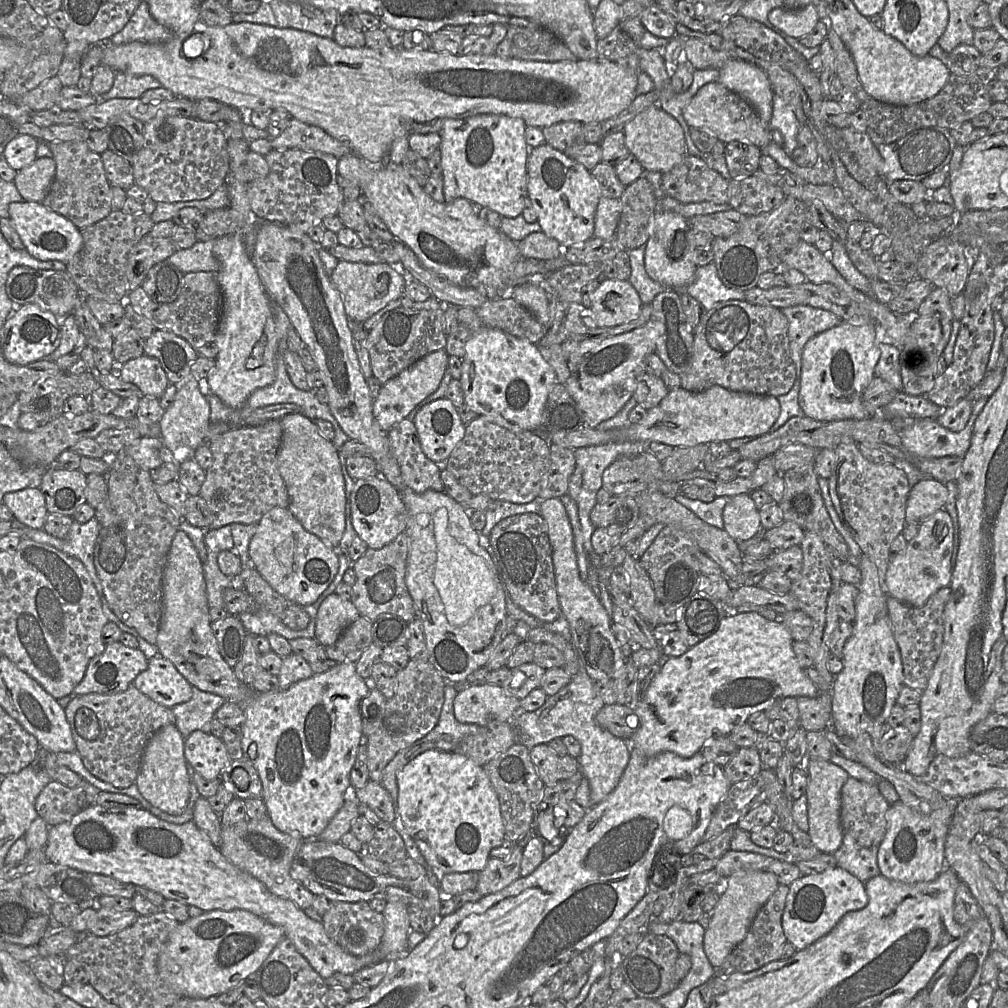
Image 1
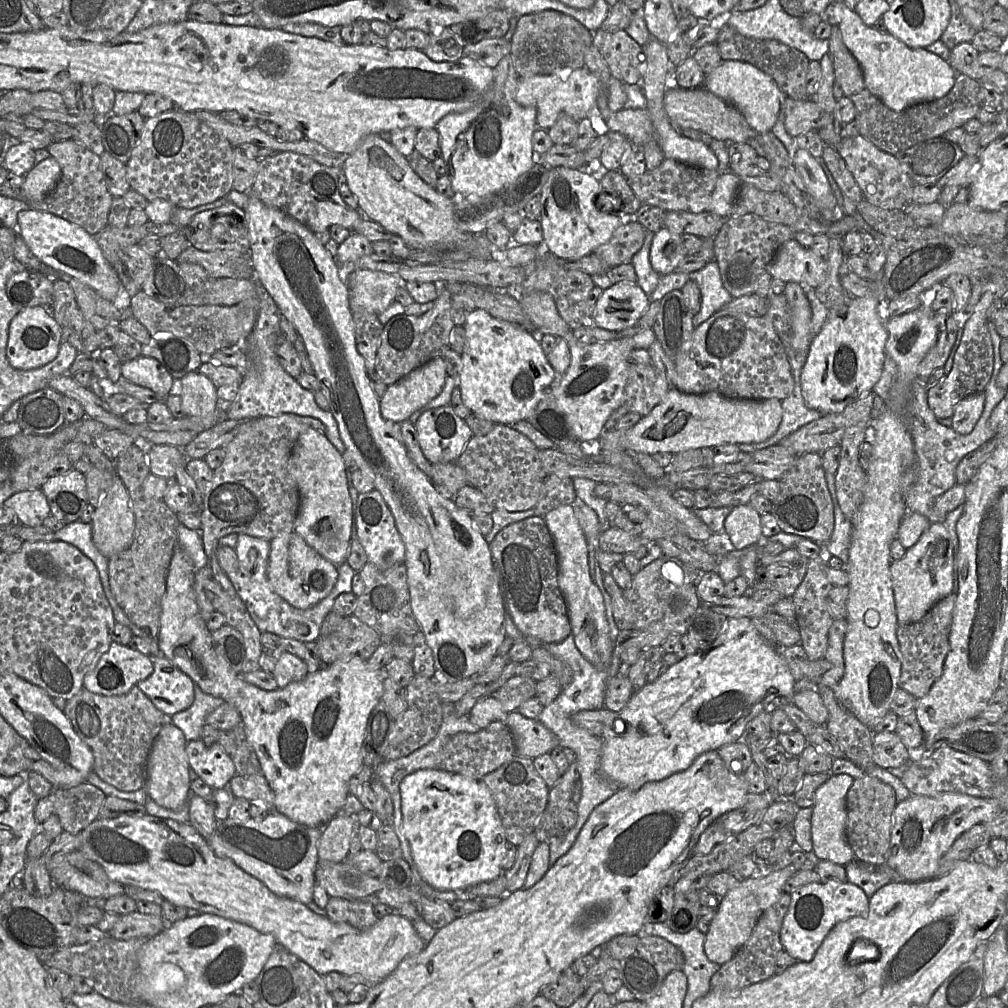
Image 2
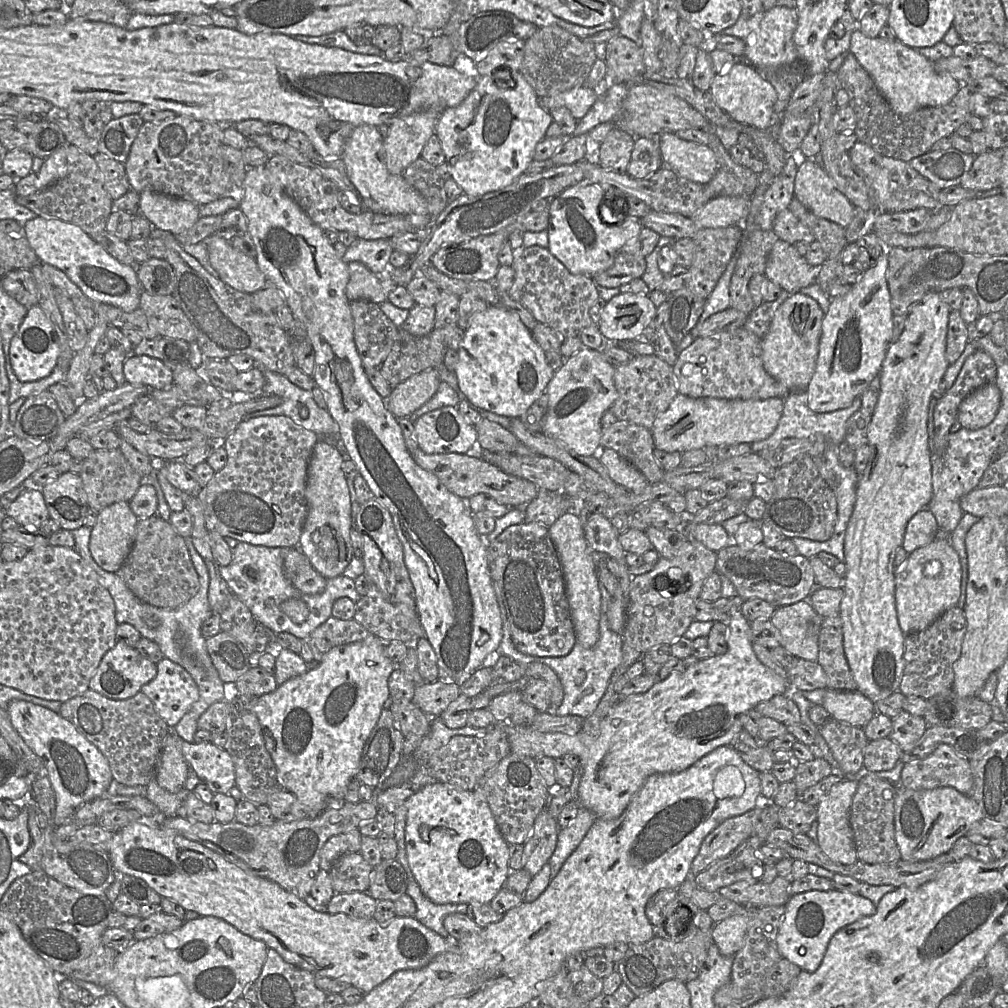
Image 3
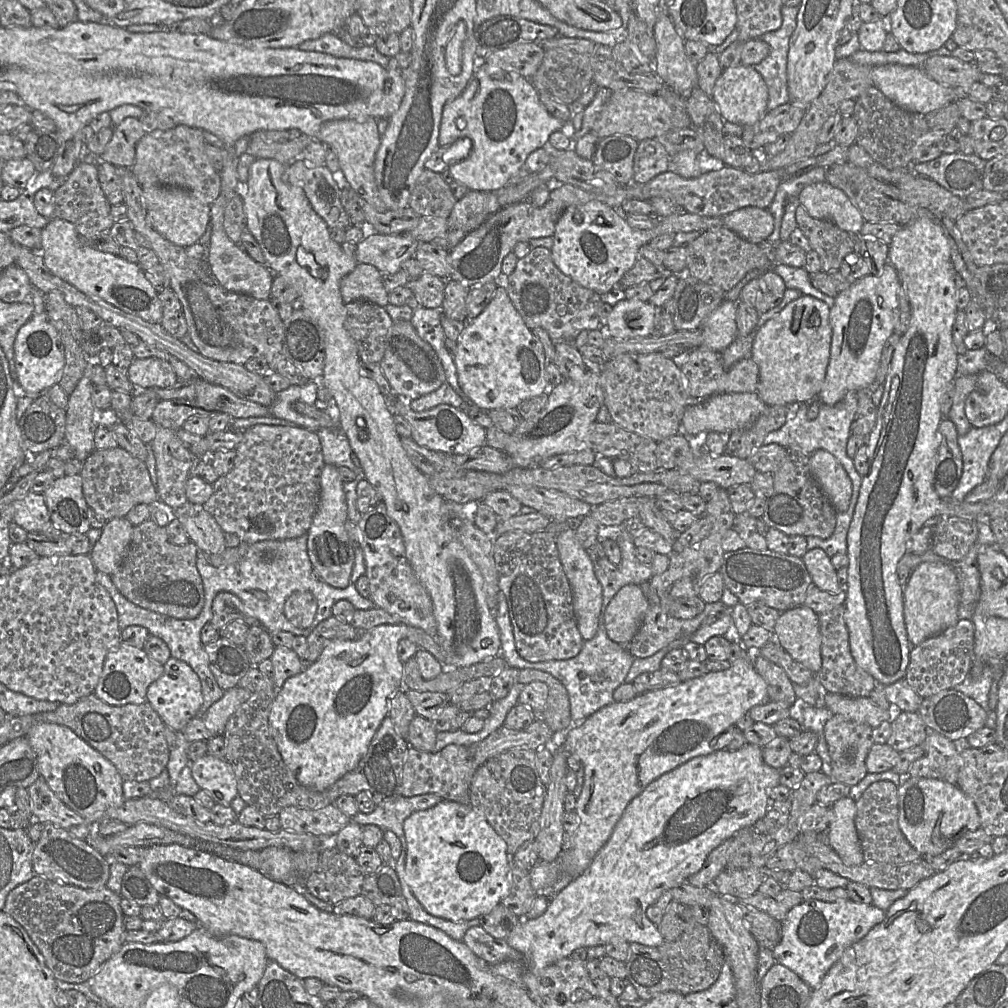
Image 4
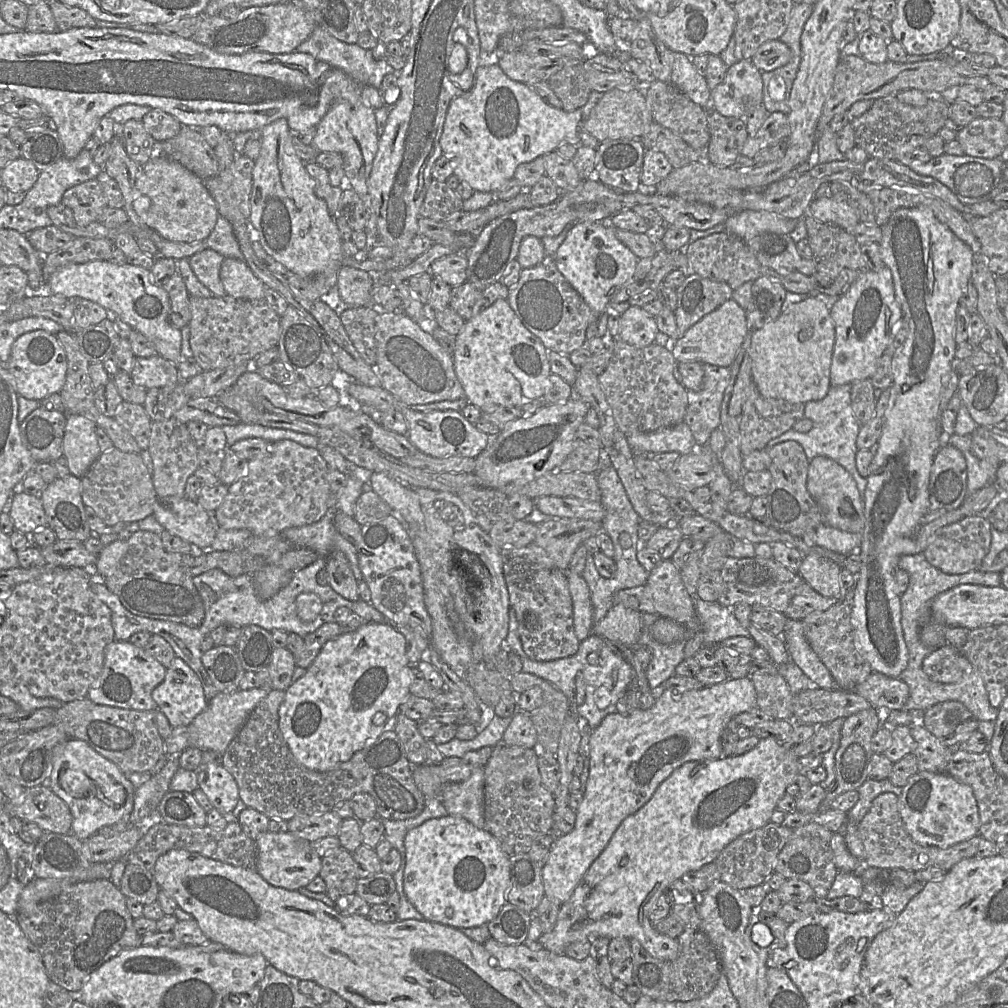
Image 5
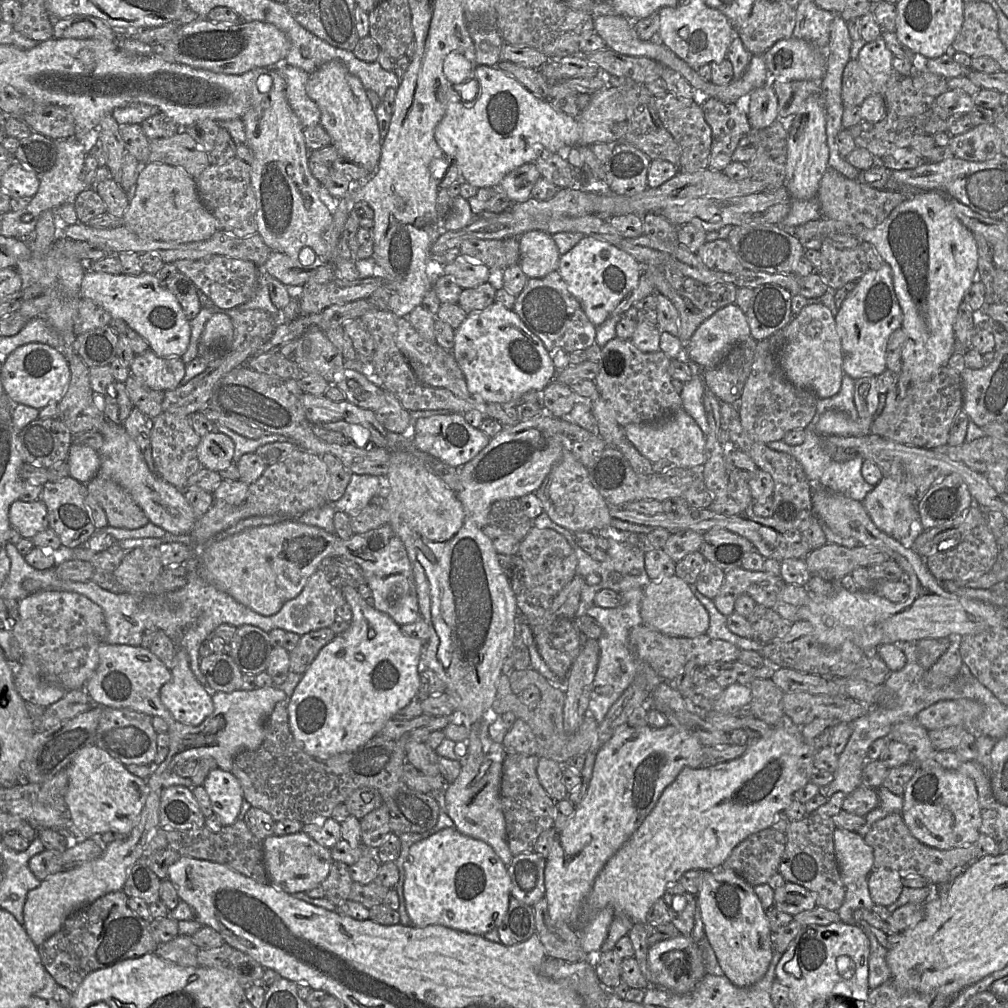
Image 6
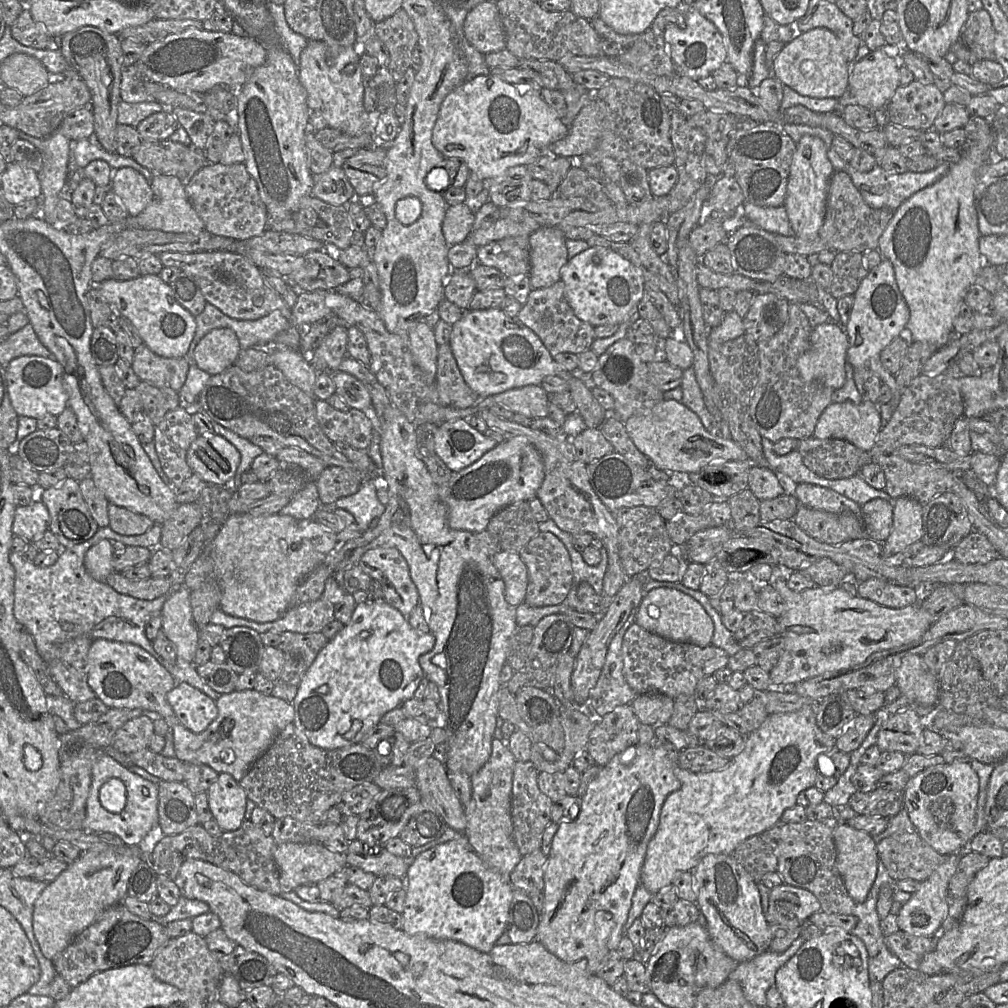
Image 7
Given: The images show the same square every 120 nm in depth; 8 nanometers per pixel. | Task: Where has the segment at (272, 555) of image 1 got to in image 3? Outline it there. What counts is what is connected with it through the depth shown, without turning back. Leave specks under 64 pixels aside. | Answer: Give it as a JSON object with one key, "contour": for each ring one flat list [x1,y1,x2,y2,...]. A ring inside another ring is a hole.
{"contour":[[298,547,286,551,283,568,285,575,300,592,314,595,324,590,326,578,313,568]]}

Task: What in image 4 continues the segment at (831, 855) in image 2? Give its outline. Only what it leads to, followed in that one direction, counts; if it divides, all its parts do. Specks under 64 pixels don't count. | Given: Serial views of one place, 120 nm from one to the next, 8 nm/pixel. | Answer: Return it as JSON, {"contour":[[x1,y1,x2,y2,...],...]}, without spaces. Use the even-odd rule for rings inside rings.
{"contour":[[850,797,836,801,831,807,832,819,826,841,847,866,864,863,861,844,855,827,856,802]]}

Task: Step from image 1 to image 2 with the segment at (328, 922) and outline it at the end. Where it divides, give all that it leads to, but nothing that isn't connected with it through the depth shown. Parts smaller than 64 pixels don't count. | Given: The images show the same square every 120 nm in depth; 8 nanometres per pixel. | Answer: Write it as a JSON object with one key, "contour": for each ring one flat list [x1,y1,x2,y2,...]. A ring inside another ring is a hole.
{"contour":[[330,897,325,910,330,921,345,923,361,931,369,929,378,921,370,903]]}

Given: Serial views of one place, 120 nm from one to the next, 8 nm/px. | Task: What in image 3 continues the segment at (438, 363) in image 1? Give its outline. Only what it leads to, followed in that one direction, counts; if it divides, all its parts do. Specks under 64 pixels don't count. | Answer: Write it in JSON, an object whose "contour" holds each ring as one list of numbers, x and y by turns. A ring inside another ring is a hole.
{"contour":[[436,368,424,370,394,387,386,399,386,406,398,419,410,417,433,397,440,383]]}

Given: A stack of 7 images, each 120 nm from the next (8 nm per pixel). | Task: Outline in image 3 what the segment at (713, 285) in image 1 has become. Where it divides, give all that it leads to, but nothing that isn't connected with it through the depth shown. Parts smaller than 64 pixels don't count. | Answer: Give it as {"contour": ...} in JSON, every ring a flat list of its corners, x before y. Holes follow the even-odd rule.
{"contour":[[735,252,733,255,732,259,727,265,725,272,717,282,709,297,706,299,703,313,701,314,696,326,687,334,688,336,697,337,698,331,700,331,702,324,708,317,731,306,729,286,736,262,737,252]]}

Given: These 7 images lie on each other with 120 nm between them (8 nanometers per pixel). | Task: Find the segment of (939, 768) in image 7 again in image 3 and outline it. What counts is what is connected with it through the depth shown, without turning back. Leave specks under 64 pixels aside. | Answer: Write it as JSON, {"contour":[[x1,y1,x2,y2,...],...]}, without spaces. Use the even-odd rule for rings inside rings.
{"contour":[[901,785,896,795,894,813,895,840,901,853,901,859,927,861,948,853,954,843,960,837,965,836,970,828,983,818,979,805,970,796,964,795,952,787,912,790]]}

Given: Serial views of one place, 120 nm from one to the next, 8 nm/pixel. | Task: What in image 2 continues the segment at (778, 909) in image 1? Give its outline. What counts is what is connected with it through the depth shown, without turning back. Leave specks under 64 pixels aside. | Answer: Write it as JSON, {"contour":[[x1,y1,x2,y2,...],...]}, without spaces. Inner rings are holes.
{"contour":[[784,892,776,903,763,912,746,943,712,976,711,992,720,995,738,995,743,989,775,975,778,955,784,950,780,940,780,930,790,899,790,894]]}

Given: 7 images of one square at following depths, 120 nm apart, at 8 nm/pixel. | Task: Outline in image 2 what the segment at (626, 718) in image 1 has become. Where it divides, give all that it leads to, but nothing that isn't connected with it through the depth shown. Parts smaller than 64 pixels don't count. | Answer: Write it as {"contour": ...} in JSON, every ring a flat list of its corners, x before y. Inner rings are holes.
{"contour":[[607,708,577,712,572,715,571,720,574,725,587,730,601,740,607,726,615,726,615,732,620,735,626,731,626,723,619,717,619,712]]}

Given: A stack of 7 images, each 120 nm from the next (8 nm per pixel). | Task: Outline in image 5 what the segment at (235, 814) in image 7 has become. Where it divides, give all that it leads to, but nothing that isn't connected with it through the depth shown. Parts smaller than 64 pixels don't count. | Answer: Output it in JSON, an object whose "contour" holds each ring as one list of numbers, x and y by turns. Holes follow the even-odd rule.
{"contour":[[206,764,197,770,199,788,206,794,213,807,229,816,239,797,238,784,222,764]]}

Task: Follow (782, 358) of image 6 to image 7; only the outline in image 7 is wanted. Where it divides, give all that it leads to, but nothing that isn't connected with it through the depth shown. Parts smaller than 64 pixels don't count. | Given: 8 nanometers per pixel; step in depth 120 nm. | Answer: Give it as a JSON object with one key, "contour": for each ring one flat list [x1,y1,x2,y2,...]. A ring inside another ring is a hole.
{"contour":[[837,322,819,324,812,329,809,348,799,357,797,368,806,381,819,381,837,390,846,379,848,336]]}

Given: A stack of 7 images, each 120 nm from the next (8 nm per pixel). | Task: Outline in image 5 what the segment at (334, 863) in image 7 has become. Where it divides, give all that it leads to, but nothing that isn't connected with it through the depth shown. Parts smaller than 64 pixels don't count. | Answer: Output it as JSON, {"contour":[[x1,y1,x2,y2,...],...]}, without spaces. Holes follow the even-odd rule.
{"contour":[[267,831,256,839,256,870,269,884,288,890,306,888,319,875,322,858,310,842,290,832]]}

